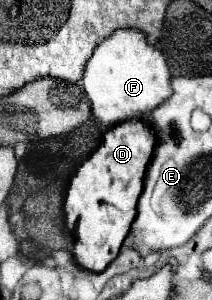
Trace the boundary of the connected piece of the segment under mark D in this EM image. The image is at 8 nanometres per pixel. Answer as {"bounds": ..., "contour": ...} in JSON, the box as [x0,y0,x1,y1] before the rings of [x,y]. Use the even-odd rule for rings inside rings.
{"bounds":[65,120,157,272],"contour":[[[127,120],[105,132],[101,146],[77,166],[65,190],[65,224],[73,236],[73,262],[89,272],[101,272],[117,256],[143,192],[143,176],[157,144],[155,132],[143,120]]]}

